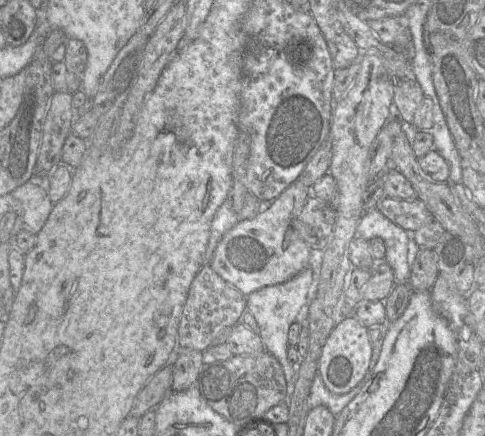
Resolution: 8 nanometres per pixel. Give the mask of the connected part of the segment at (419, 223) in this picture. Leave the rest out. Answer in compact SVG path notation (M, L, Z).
M385 195L377 208L407 232L417 231L434 217L428 206L419 198L403 200Z

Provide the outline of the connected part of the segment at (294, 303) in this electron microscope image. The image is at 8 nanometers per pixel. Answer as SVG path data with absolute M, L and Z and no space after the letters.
M309 266L286 282L263 287L246 296L246 309L252 313L257 322L265 349L278 360L283 369L288 397L292 394L296 381L296 364L292 364L287 357L288 330L296 321L302 306L310 301L315 284L315 274Z

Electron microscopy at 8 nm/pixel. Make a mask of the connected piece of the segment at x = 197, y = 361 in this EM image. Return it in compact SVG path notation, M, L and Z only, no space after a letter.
M179 349L179 356L173 366L173 391L185 391L196 385L203 364L203 352L193 349Z

